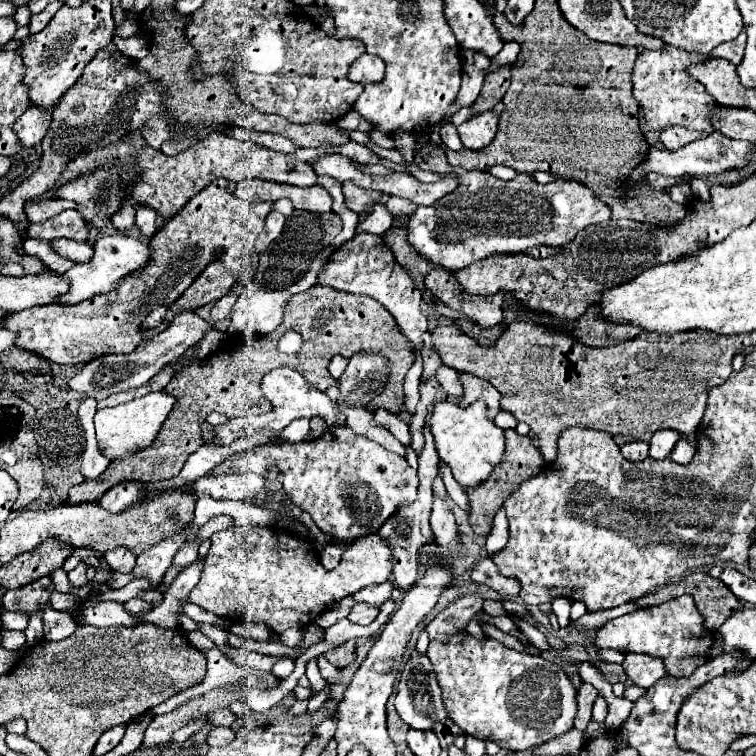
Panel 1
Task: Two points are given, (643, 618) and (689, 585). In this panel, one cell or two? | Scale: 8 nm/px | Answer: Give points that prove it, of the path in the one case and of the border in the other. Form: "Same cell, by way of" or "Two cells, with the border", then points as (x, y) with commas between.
Two cells, with the border (639, 607), (665, 603), (683, 594), (692, 594), (695, 604), (703, 617), (703, 624), (708, 632)

